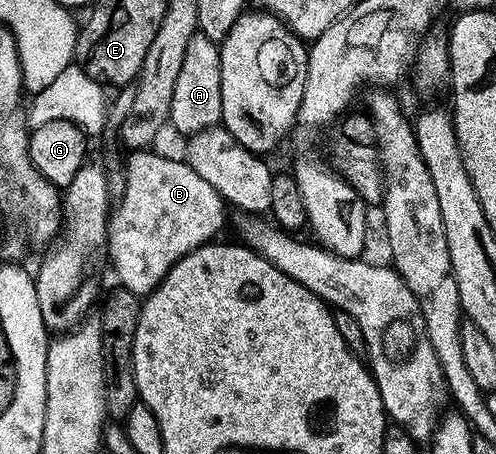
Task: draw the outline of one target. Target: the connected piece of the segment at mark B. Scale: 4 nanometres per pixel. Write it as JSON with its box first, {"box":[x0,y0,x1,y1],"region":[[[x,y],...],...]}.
{"box":[106,151,224,295],"region":[[[136,151],[124,173],[120,202],[108,214],[106,253],[112,256],[121,286],[137,295],[147,295],[190,251],[209,244],[224,225],[224,198],[194,171],[187,160],[175,161],[156,151]]]}

